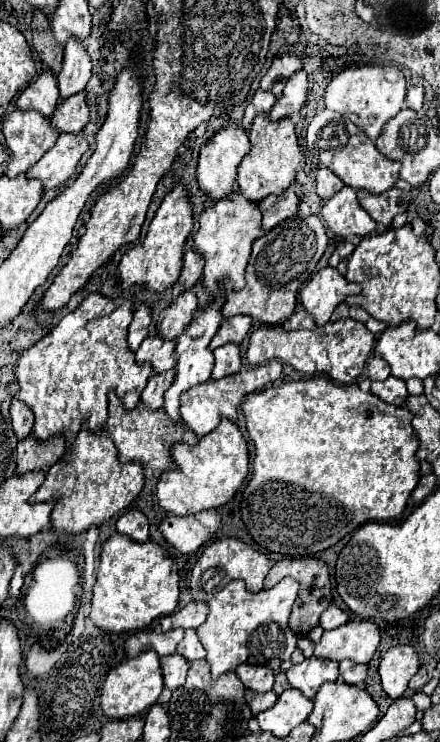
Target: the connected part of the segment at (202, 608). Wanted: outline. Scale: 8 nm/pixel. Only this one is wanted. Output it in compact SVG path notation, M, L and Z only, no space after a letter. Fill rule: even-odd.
M193 601L189 605L185 605L183 609L171 613L171 615L165 615L161 619L161 629L163 631L171 631L175 627L181 627L181 629L197 629L205 619L207 619L207 613L209 613L209 607L207 603L203 601Z

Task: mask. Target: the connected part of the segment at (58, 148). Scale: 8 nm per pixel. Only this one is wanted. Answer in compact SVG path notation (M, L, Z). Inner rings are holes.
M61 133L55 145L27 171L27 177L41 179L45 189L55 189L71 177L85 151L87 139L83 133Z

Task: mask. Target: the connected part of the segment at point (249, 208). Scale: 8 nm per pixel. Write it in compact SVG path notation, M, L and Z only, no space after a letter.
M235 187L233 193L225 199L219 199L215 205L207 205L199 215L199 231L193 235L193 249L205 257L203 285L211 297L219 291L219 281L225 281L227 291L241 289L245 285L245 265L251 255L253 241L261 235L261 211L255 201L243 197Z

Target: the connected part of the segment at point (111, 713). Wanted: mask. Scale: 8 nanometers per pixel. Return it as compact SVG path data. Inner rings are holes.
M151 649L139 653L133 659L127 659L125 663L121 663L119 667L111 669L103 689L101 689L101 709L107 717L111 719L125 719L125 717L133 717L143 713L145 709L149 709L153 703L157 703L159 695L163 691L163 675L161 675L161 667L159 667L159 655Z

